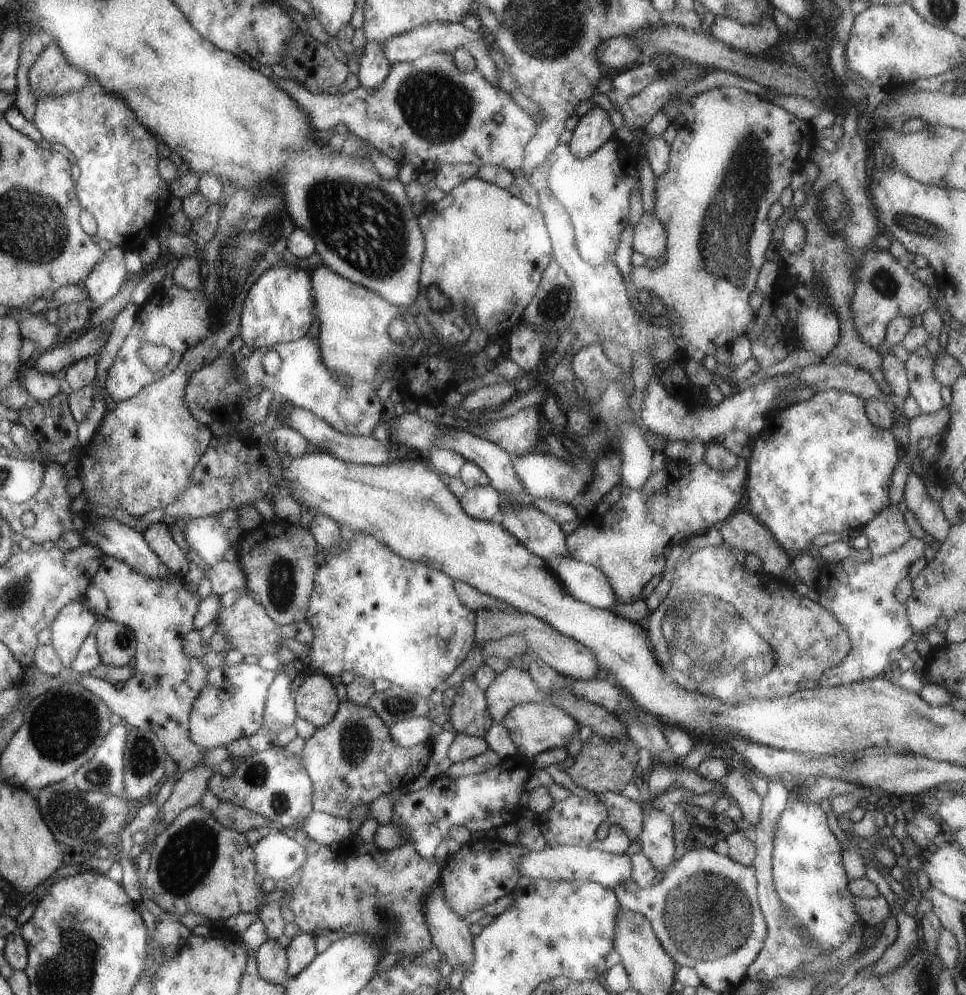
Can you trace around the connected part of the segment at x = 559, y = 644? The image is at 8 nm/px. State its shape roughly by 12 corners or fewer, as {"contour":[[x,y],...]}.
{"contour":[[517,610],[474,612],[474,641],[443,681],[455,688],[483,662],[487,641],[521,633],[564,677],[598,678],[595,656]]}

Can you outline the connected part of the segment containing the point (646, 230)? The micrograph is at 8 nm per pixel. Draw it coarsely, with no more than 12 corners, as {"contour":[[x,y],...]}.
{"contour":[[644,213],[632,228],[632,250],[647,259],[665,252],[666,232]]}

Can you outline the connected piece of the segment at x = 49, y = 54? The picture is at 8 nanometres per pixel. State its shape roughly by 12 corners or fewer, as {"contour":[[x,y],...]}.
{"contour":[[51,40],[29,67],[33,94],[78,91],[87,76],[71,70]]}

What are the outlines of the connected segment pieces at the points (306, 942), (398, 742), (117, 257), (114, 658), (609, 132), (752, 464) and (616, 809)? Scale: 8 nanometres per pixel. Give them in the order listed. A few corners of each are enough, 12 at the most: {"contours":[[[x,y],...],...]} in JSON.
{"contours":[[[301,929],[285,947],[286,978],[317,952],[317,937]],[[411,717],[388,726],[395,746],[429,741],[431,721]],[[110,247],[82,280],[91,310],[126,281],[124,253]],[[99,620],[100,662],[127,665],[136,651],[131,630]],[[593,105],[578,118],[566,145],[575,158],[593,154],[614,129]],[[847,390],[767,412],[747,510],[791,555],[888,505],[899,444]],[[596,793],[607,820],[630,842],[642,829],[639,801],[621,793]]]}

